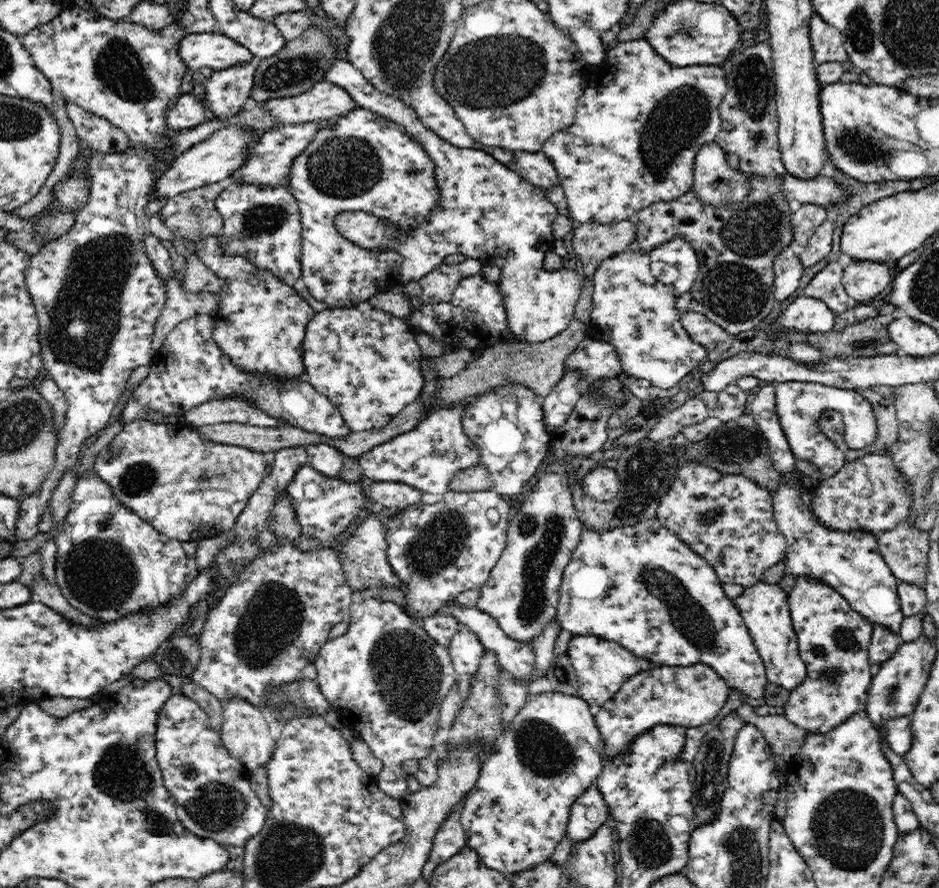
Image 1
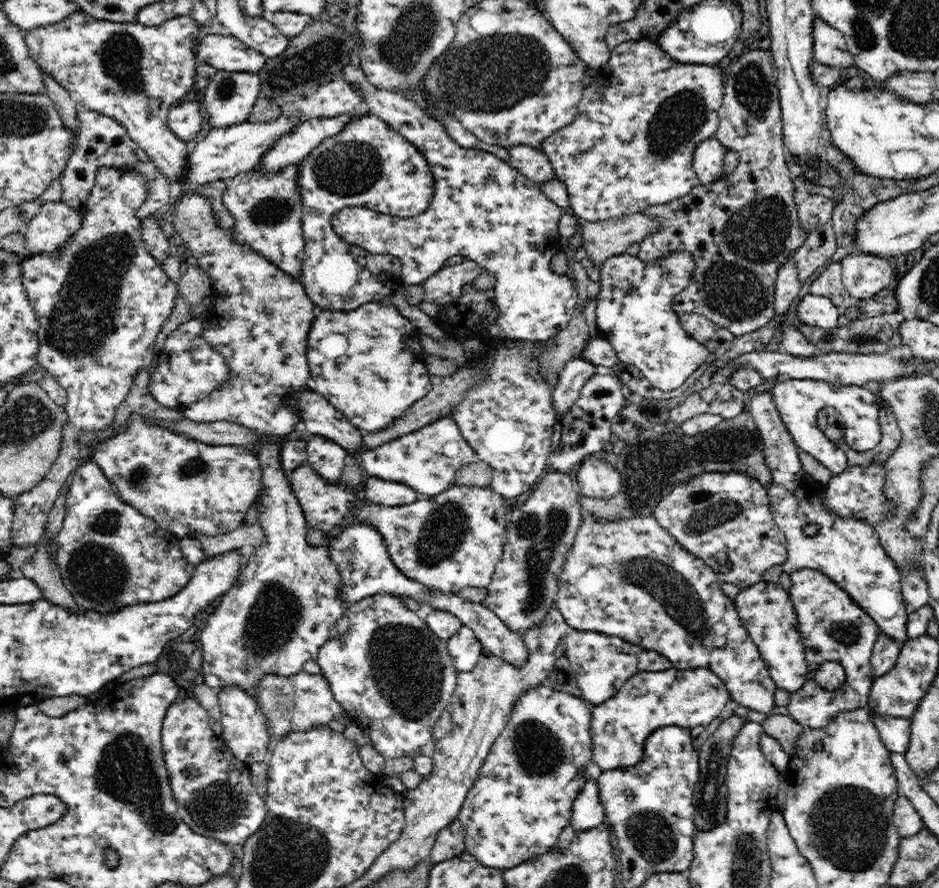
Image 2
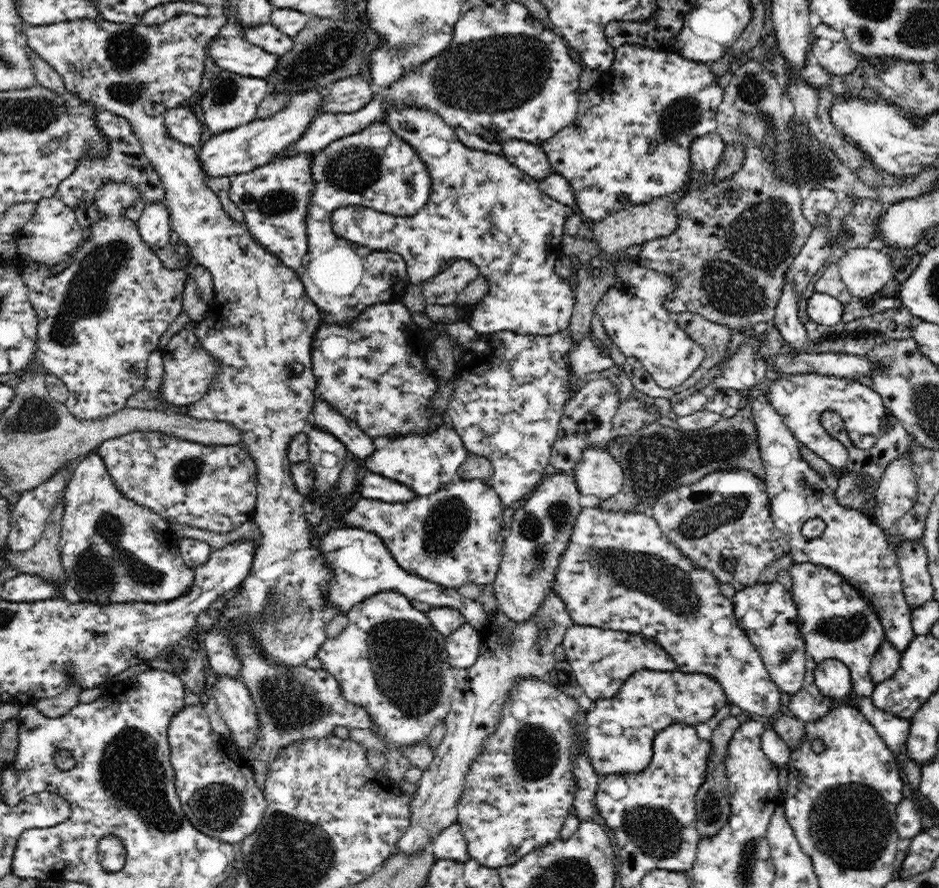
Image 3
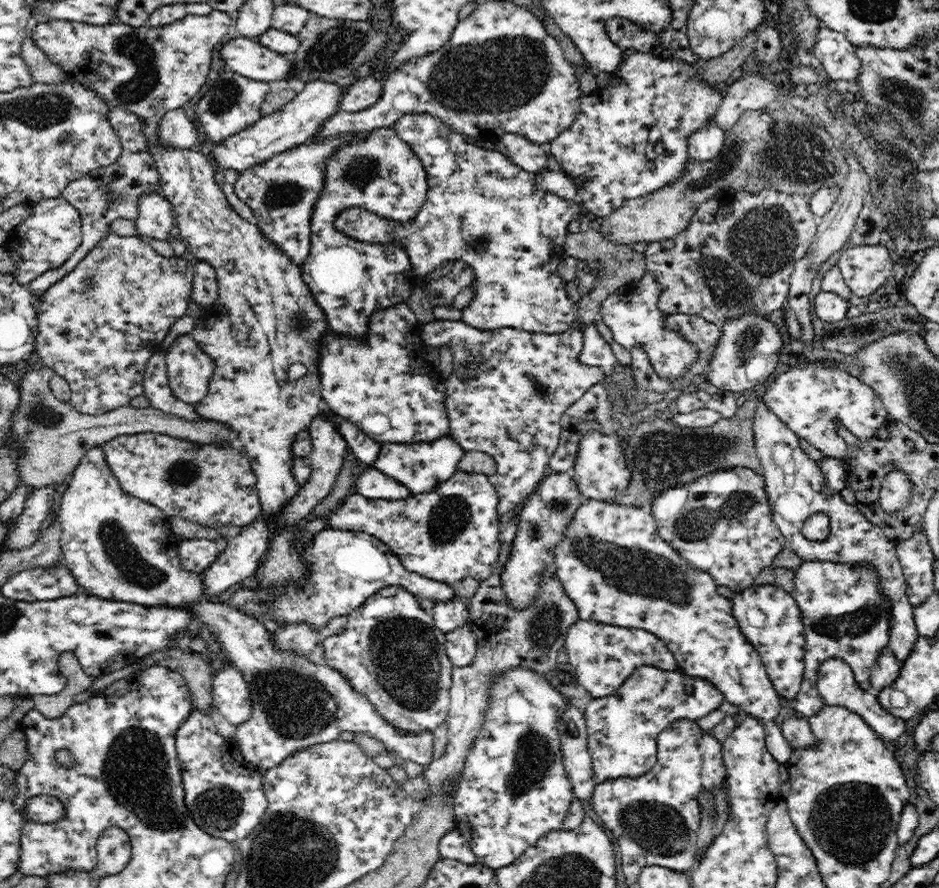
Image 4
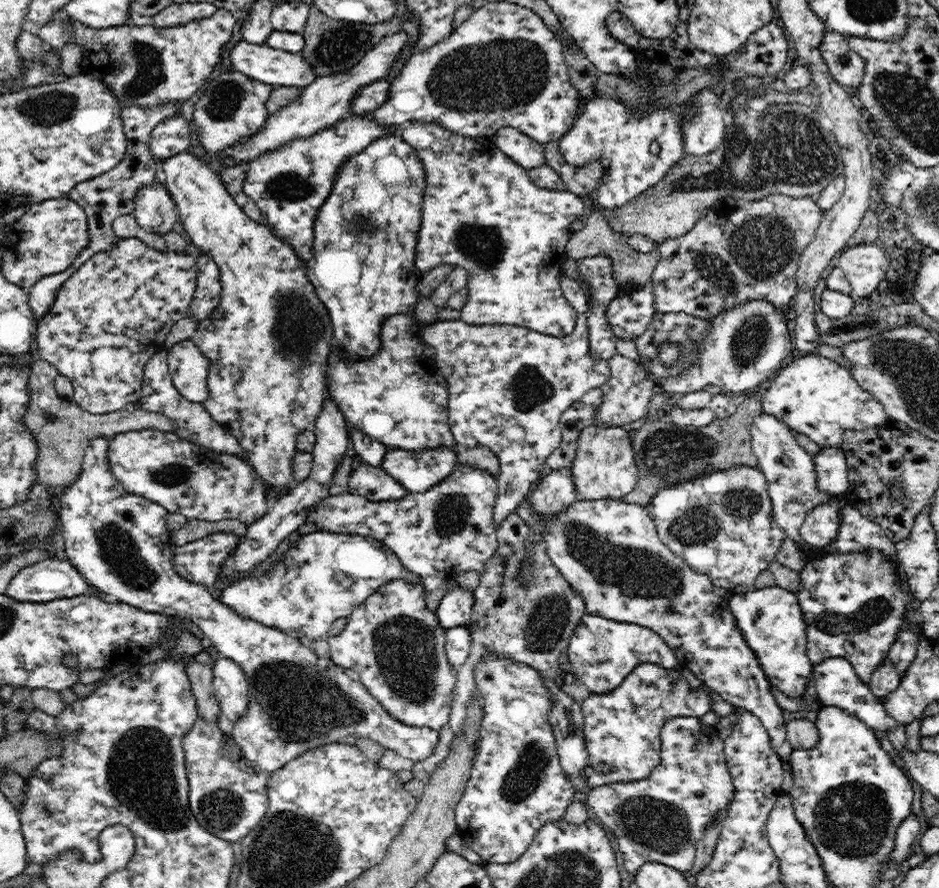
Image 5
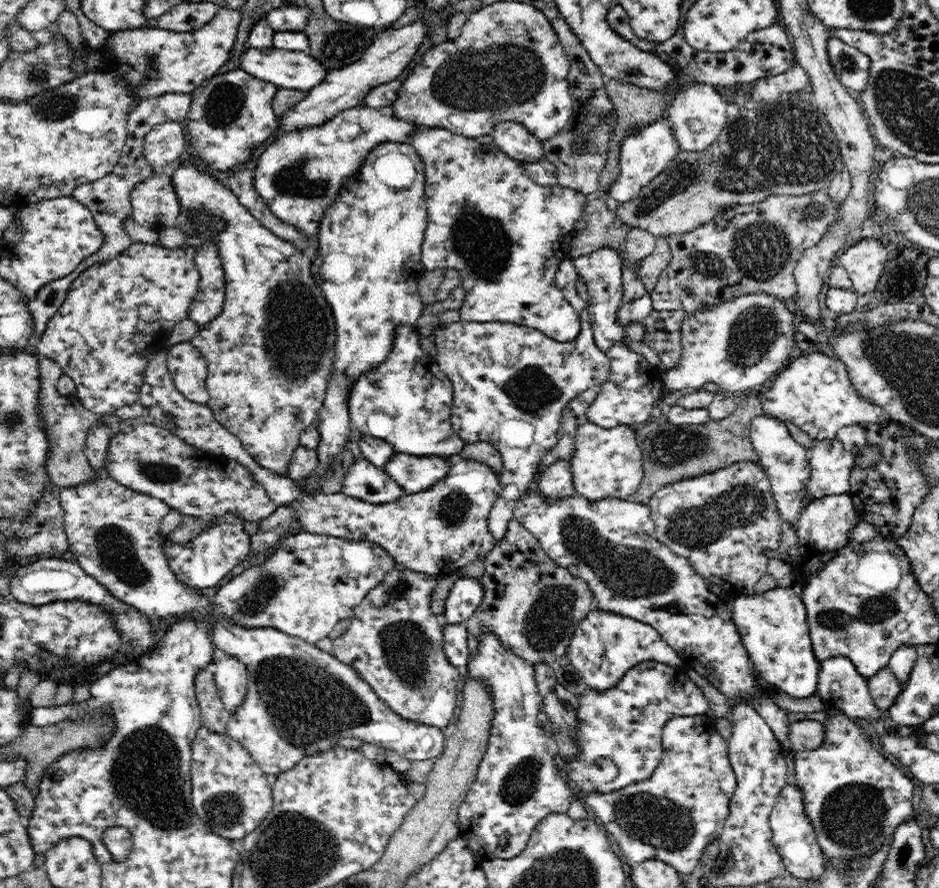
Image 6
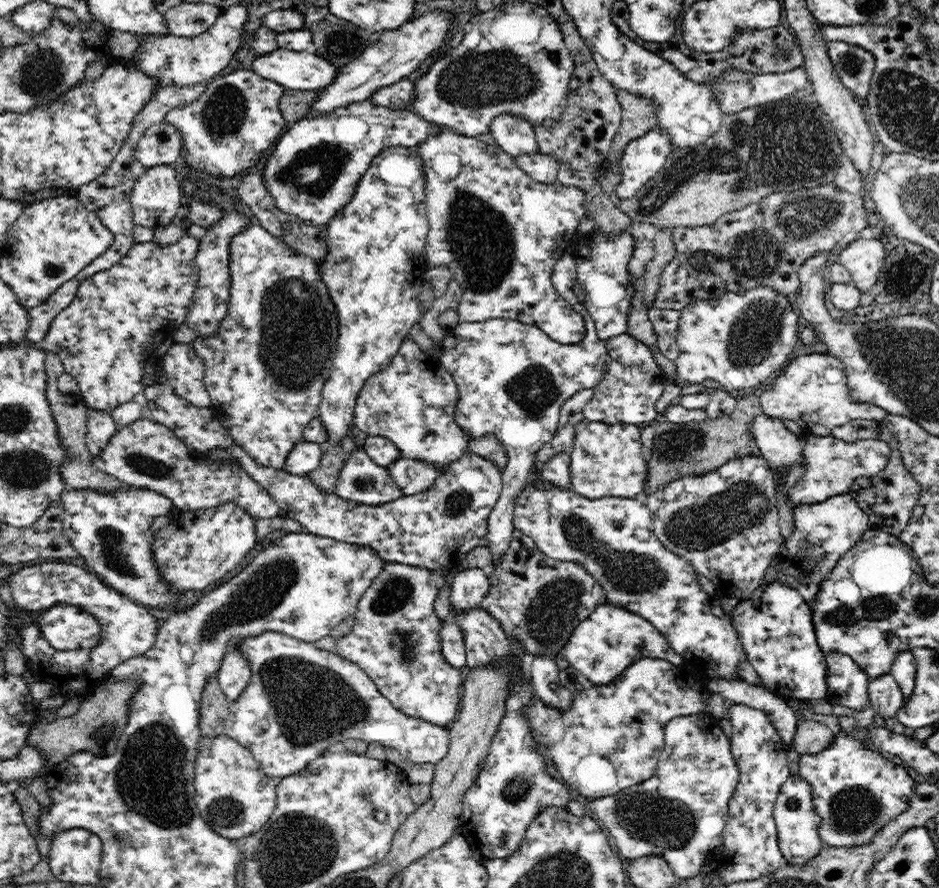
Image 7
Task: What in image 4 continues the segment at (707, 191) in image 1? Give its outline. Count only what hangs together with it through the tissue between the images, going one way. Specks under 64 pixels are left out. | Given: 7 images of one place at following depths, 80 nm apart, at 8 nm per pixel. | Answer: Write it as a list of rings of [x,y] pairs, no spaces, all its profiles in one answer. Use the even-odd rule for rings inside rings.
[[[708,121],[703,127],[689,135],[689,158],[701,160],[714,158],[724,146],[725,131],[715,121]]]

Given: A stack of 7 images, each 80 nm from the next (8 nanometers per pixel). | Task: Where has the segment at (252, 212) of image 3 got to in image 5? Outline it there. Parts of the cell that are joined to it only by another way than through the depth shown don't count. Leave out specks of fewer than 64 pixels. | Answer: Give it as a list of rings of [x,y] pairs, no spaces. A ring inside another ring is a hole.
[[[350,111],[344,119],[333,123],[308,138],[289,139],[284,146],[254,158],[243,182],[247,194],[270,222],[269,229],[288,243],[300,258],[310,252],[315,240],[315,220],[323,202],[331,193],[339,170],[350,158],[360,154],[372,141],[382,136],[399,134],[399,128],[390,123],[375,122],[370,113],[355,114]]]

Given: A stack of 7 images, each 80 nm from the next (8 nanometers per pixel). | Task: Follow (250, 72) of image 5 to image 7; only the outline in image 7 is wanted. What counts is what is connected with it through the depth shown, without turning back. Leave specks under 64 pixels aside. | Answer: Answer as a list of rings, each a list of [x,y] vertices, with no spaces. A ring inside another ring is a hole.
[[[276,49],[263,56],[256,55],[252,61],[252,71],[262,78],[278,82],[286,89],[300,91],[319,91],[336,80],[340,68],[335,68],[327,59],[317,55],[314,51],[300,51]]]

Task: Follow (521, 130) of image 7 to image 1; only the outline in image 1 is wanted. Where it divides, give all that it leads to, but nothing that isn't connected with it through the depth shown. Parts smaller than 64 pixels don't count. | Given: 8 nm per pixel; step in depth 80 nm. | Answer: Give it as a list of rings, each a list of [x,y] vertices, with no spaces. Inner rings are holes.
[[[516,150],[512,168],[528,182],[542,189],[552,188],[560,179],[552,161],[542,152]]]

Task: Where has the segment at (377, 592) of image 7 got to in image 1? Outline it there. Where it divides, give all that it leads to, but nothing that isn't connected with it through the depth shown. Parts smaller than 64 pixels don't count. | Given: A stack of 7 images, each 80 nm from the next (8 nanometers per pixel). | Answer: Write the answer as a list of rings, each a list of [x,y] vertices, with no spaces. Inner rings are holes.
[[[356,599],[351,603],[348,621],[346,634],[329,638],[313,660],[318,673],[316,681],[327,701],[339,713],[340,722],[353,730],[357,738],[371,748],[374,756],[382,760],[383,769],[377,775],[379,789],[390,798],[402,801],[409,791],[407,774],[402,771],[401,764],[404,760],[427,758],[428,750],[435,746],[440,705],[459,676],[447,647],[436,643],[402,606],[392,601]]]

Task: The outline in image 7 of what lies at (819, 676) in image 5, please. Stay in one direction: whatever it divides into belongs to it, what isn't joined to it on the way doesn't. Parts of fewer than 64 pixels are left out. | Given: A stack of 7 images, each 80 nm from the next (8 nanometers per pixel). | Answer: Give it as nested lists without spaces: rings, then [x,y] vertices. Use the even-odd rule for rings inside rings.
[[[829,651],[827,664],[826,699],[830,704],[841,704],[852,710],[869,710],[870,677],[847,654]]]

